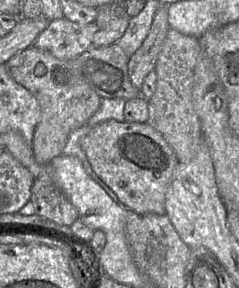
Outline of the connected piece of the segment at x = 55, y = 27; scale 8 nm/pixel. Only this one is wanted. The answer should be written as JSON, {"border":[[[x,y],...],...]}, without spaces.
{"border":[[[64,17],[50,21],[49,25],[38,35],[32,46],[48,51],[61,60],[72,60],[92,46],[94,34],[100,28],[95,22],[81,24],[72,22]]]}

